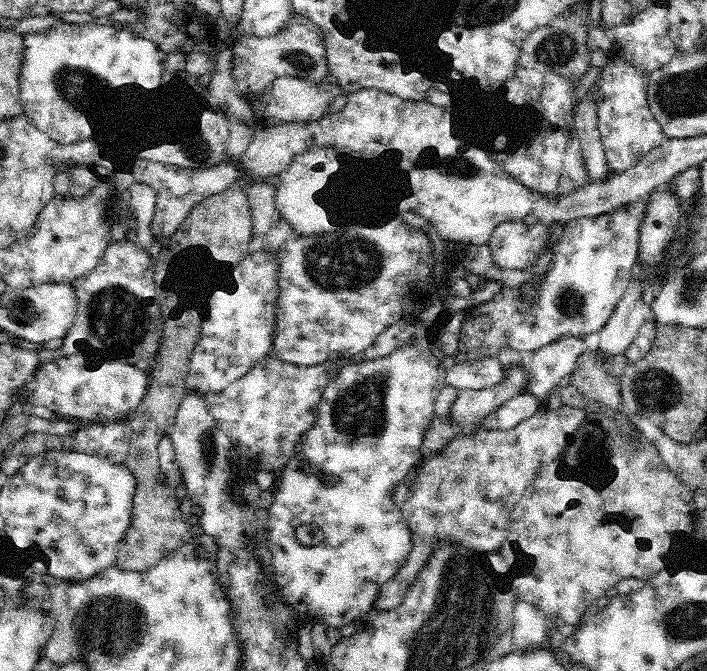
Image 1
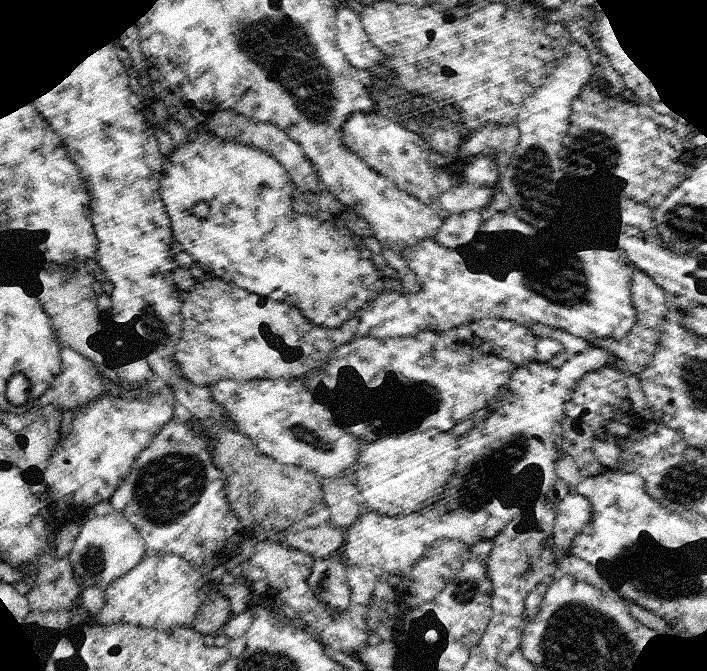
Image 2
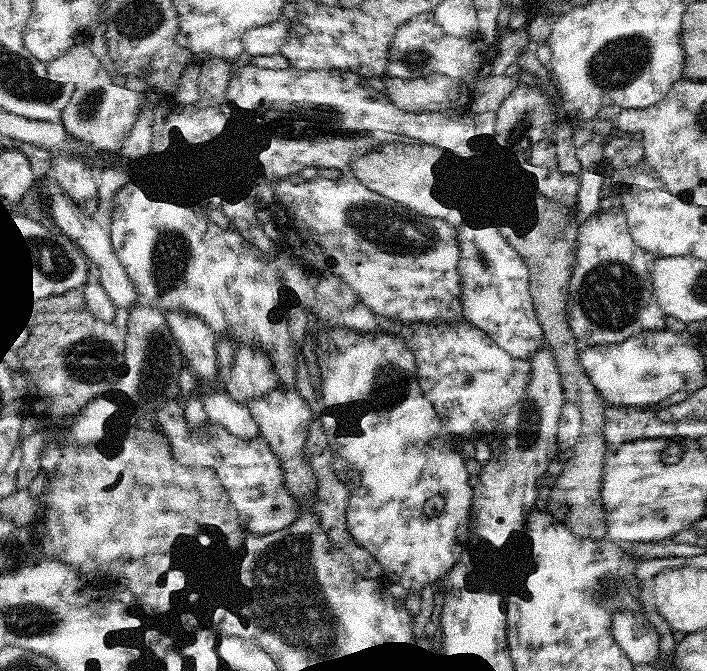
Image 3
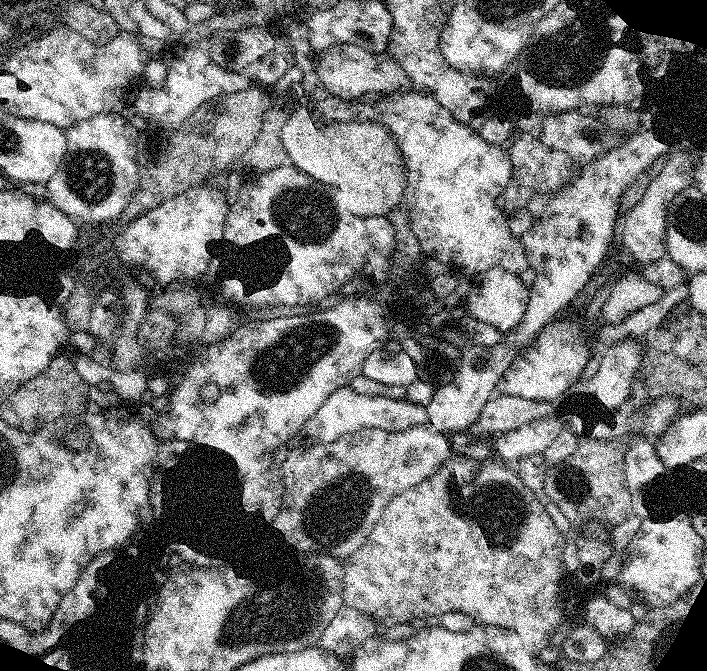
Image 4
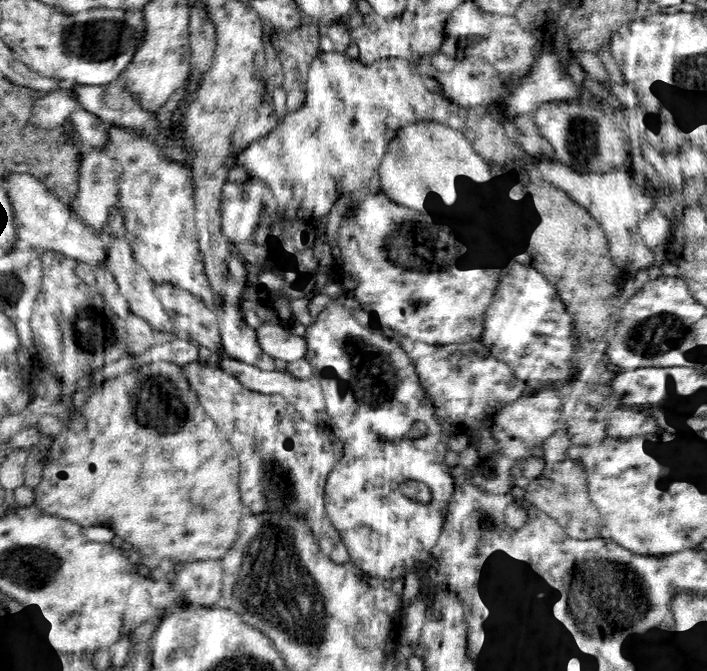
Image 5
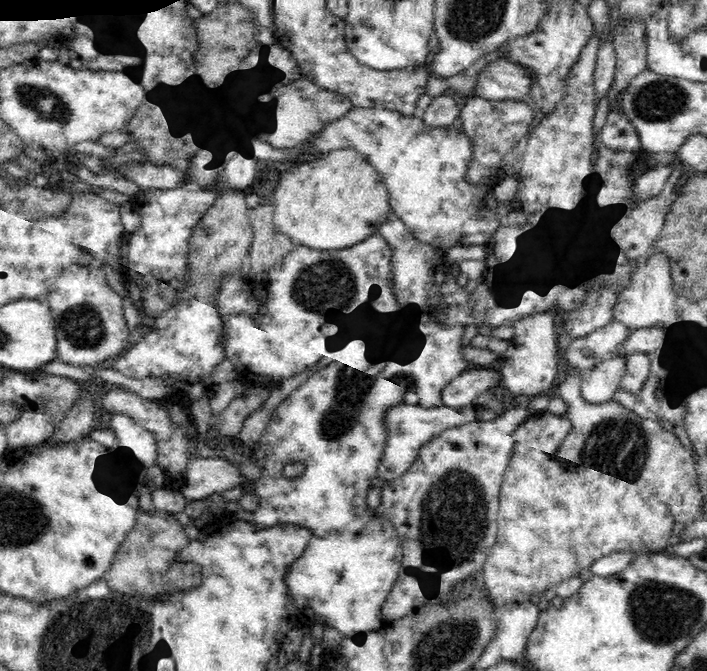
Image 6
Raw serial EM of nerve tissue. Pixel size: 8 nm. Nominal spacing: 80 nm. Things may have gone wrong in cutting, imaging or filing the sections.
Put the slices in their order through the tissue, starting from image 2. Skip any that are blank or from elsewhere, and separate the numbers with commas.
2, 3, 1, 5, 4, 6

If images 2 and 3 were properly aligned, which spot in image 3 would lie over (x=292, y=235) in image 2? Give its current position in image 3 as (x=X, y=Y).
(x=375, y=459)

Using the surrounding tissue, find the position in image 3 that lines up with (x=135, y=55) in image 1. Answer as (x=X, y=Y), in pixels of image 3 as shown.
(x=580, y=27)

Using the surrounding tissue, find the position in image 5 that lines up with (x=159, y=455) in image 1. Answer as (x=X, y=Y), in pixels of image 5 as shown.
(x=571, y=437)

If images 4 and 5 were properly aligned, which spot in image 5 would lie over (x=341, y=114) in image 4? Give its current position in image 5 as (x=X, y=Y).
(x=463, y=120)

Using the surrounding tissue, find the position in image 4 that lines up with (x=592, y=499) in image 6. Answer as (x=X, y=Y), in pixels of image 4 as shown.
(x=471, y=548)

